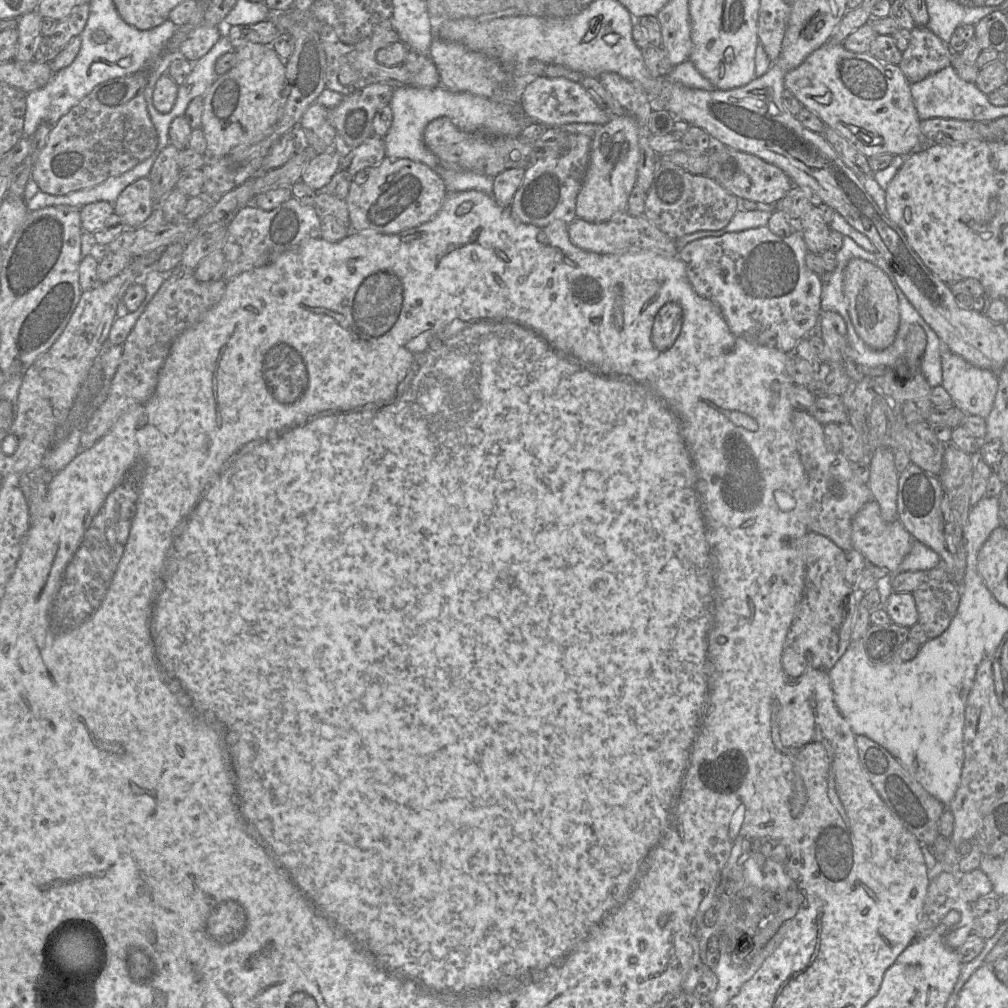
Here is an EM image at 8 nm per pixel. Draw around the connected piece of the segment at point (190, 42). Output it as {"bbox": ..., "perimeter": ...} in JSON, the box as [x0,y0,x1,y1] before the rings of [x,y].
{"bbox":[178,24,220,63],"perimeter":[[[201,24],[181,43],[178,55],[194,63],[203,57],[218,41],[220,30],[216,26]]]}

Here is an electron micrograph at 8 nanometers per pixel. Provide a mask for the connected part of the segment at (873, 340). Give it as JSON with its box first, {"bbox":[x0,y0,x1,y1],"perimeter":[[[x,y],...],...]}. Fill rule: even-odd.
{"bbox":[843,258,899,350],"perimeter":[[[852,258],[844,269],[843,289],[854,329],[871,349],[884,350],[895,340],[899,326],[899,301],[887,275],[875,264]]]}

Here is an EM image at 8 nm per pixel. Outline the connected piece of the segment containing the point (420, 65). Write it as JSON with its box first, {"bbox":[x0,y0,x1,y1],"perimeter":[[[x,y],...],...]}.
{"bbox":[402,49,440,88],"perimeter":[[[409,49],[402,64],[410,74],[409,86],[415,88],[433,88],[440,85],[439,72],[428,54]]]}

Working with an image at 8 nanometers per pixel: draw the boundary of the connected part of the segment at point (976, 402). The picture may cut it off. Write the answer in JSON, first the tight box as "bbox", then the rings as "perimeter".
{"bbox":[942,346,998,419],"perimeter":[[[942,346],[942,386],[953,400],[953,405],[967,415],[976,415],[984,419],[990,414],[998,390],[998,373],[979,368],[967,362]]]}

